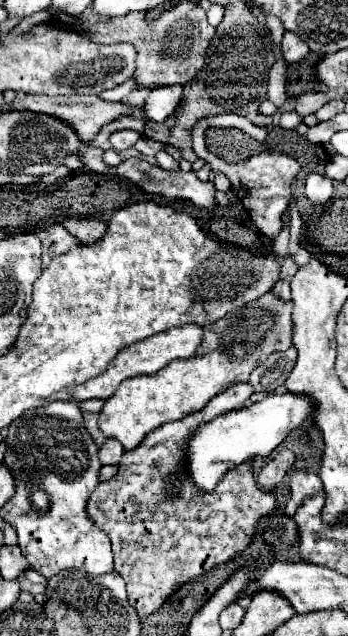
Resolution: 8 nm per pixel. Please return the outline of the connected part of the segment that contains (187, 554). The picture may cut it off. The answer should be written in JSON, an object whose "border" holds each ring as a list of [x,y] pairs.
{"border":[[[233,384],[207,402],[203,410],[149,432],[135,450],[123,454],[117,474],[101,482],[89,498],[87,516],[109,536],[115,570],[123,576],[129,602],[141,620],[159,610],[187,580],[245,550],[257,530],[257,522],[277,510],[277,496],[263,492],[253,482],[253,458],[225,474],[211,494],[199,494],[187,478],[187,470],[183,470],[187,438],[199,424],[243,408],[251,394],[253,388],[249,384]]]}

